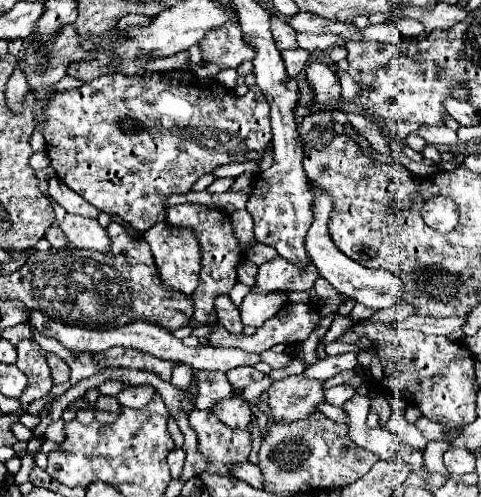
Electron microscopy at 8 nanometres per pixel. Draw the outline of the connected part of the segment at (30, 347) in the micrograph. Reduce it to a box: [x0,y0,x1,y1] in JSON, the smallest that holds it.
[17,341,53,409]

